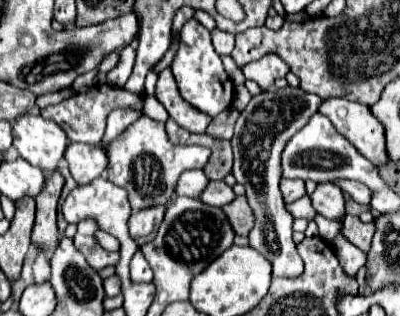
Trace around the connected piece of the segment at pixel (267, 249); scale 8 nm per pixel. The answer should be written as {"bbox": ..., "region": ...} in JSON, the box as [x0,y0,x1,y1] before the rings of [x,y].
{"bbox":[232,88,322,276],"region":[[[270,88],[258,96],[252,96],[244,112],[236,122],[236,132],[232,138],[234,168],[232,174],[238,184],[246,188],[248,204],[254,212],[254,228],[248,234],[250,246],[266,256],[272,264],[276,276],[298,276],[304,270],[302,258],[296,252],[292,240],[294,216],[286,210],[286,202],[280,192],[282,180],[282,152],[286,142],[306,126],[310,116],[318,110],[322,100],[314,94],[306,94],[302,88]]]}

